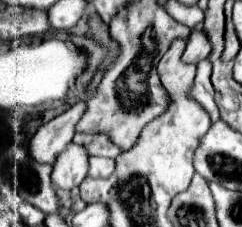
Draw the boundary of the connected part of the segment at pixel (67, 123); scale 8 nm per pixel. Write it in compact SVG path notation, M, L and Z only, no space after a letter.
M78 101L62 115L44 123L36 131L36 135L30 139L30 157L38 163L52 165L56 161L56 157L72 141L72 137L76 133L76 121L80 121L80 117L84 115L84 109L86 109L86 103Z

